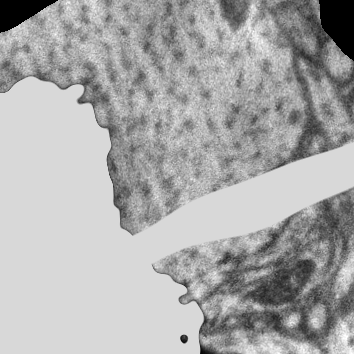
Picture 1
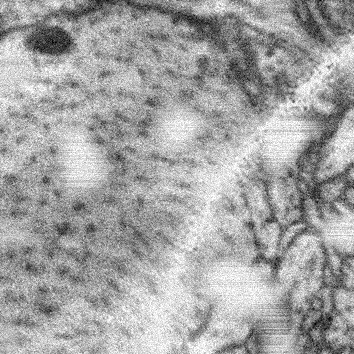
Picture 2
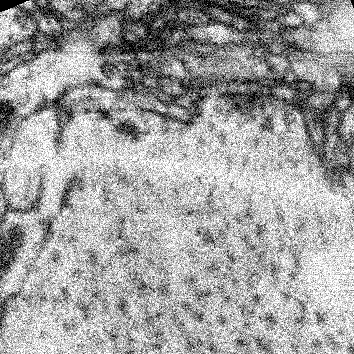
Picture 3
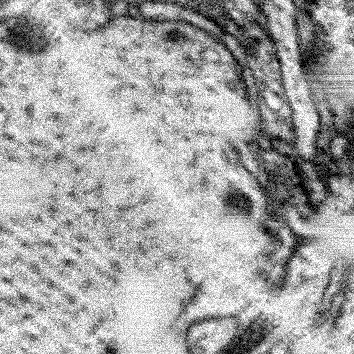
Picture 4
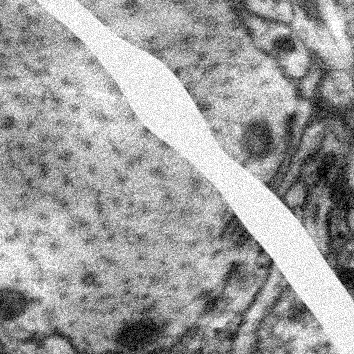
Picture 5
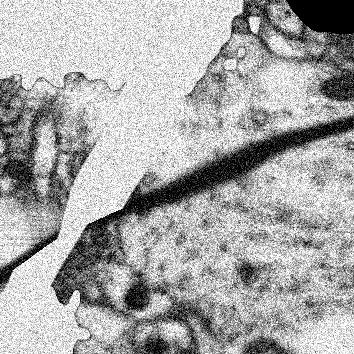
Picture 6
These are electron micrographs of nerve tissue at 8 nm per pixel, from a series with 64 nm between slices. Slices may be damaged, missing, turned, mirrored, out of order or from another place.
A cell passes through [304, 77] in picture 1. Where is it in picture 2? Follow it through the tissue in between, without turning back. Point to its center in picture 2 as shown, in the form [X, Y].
[204, 0]

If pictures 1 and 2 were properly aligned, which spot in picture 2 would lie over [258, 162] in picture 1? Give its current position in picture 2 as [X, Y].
[211, 84]

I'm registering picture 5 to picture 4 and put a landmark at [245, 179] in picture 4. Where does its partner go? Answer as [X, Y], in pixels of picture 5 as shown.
[262, 170]

